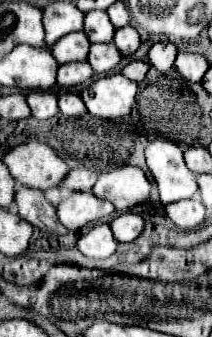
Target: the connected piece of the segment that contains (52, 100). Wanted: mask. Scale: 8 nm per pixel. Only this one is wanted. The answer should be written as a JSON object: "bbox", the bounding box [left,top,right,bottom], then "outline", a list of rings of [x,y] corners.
{"bbox":[28,89,58,119],"outline":[[[36,89],[28,93],[28,105],[32,109],[32,117],[36,119],[50,119],[58,109],[58,95],[52,89]]]}

